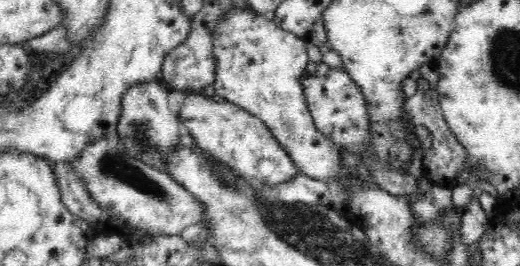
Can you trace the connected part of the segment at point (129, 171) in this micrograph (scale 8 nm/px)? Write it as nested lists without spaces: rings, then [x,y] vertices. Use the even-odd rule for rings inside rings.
[[[111,132],[101,137],[97,142],[91,143],[81,151],[79,157],[71,160],[75,170],[79,172],[89,194],[97,201],[97,204],[115,217],[117,221],[127,221],[127,223],[140,231],[145,231],[150,236],[177,236],[186,227],[203,222],[206,217],[204,205],[202,205],[193,195],[189,194],[183,185],[171,178],[166,170],[158,170],[146,163],[135,159],[127,153],[119,134]]]

